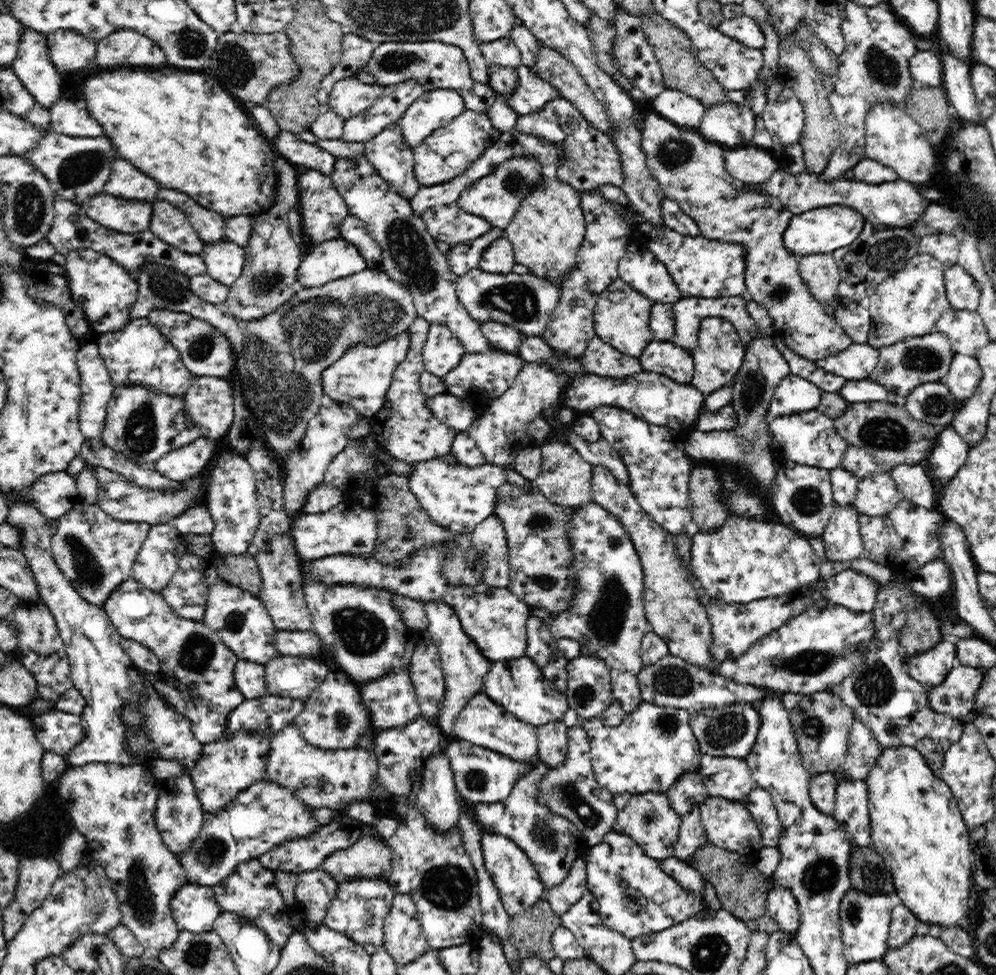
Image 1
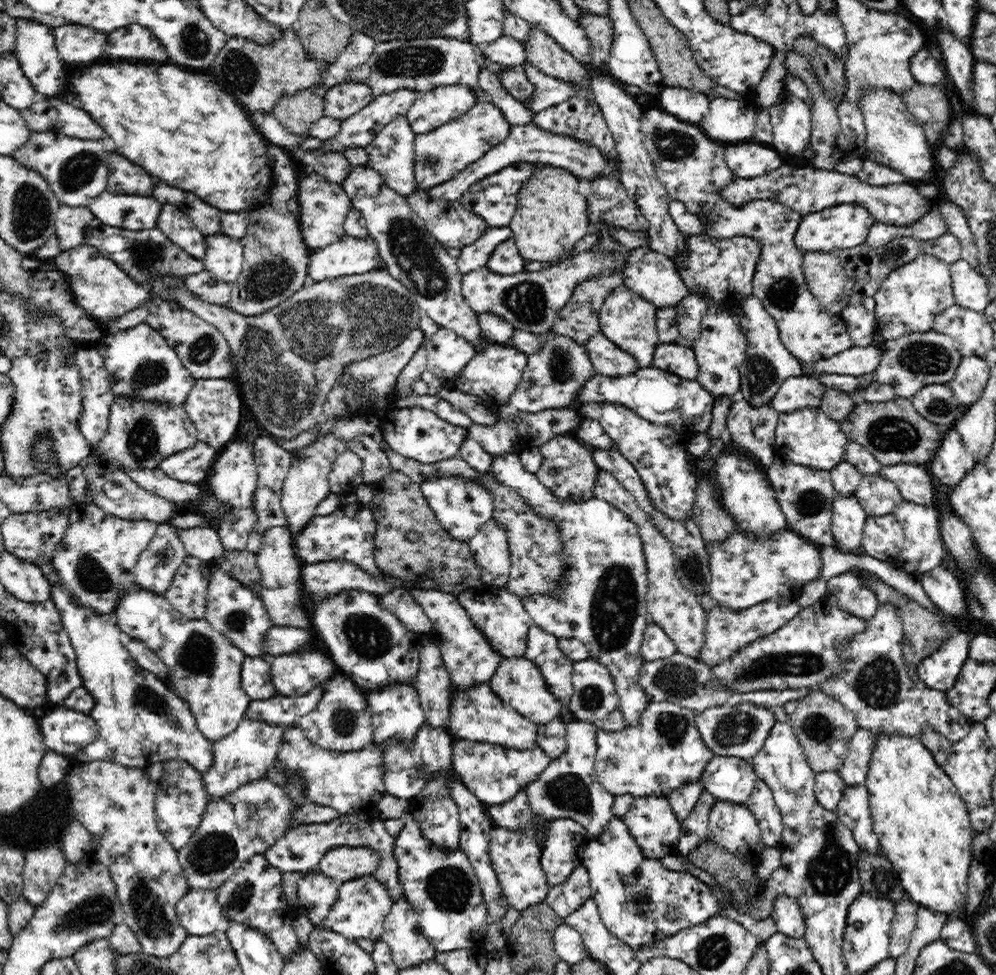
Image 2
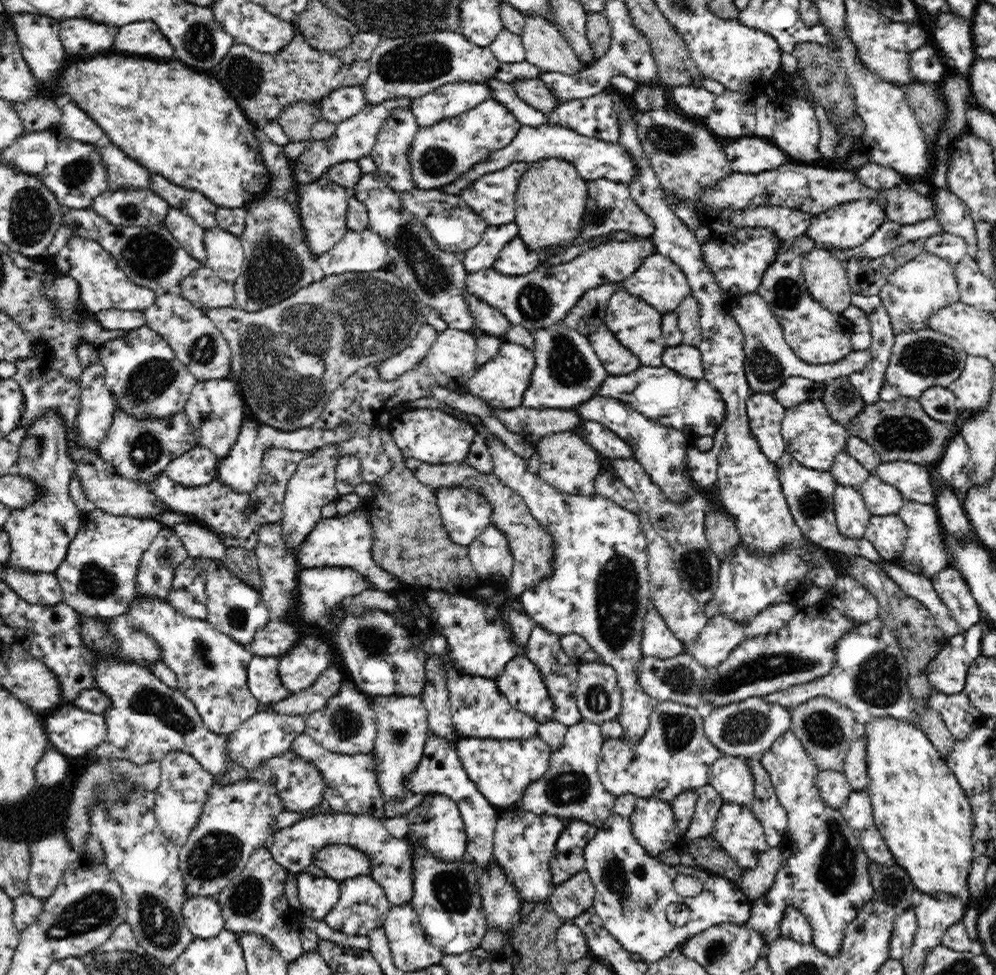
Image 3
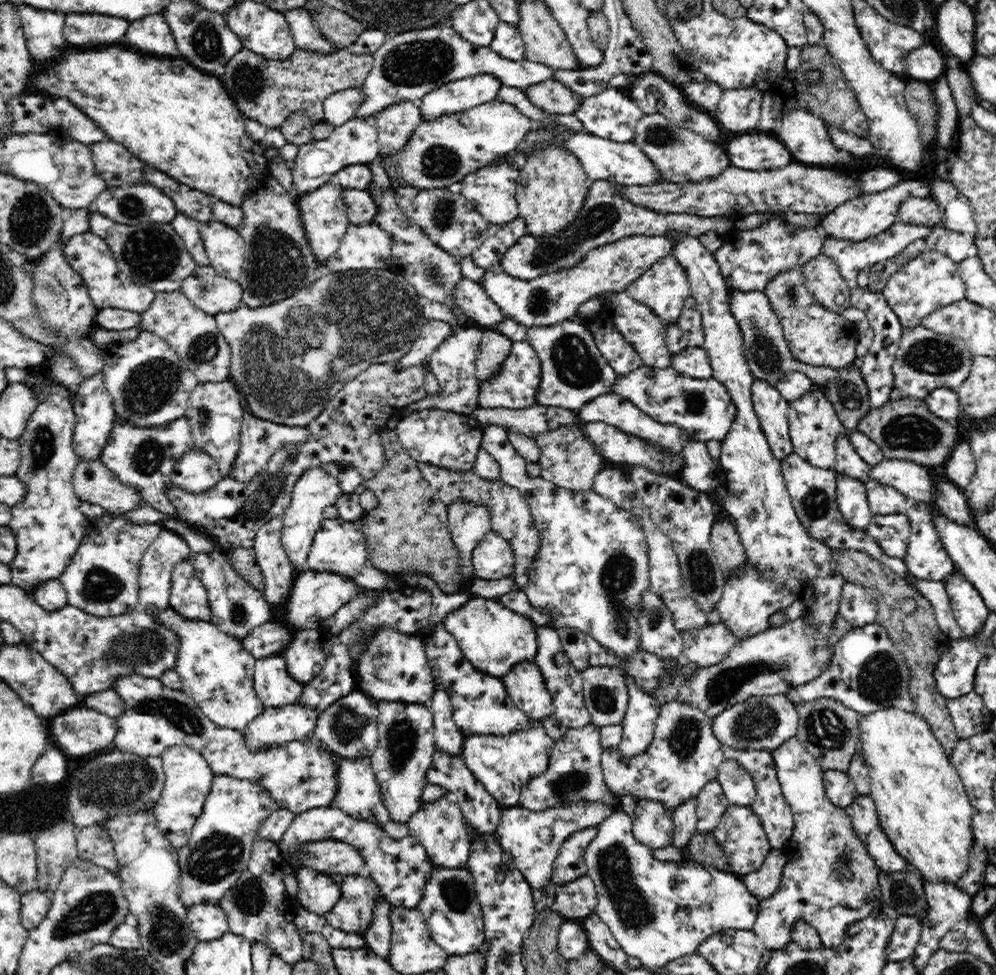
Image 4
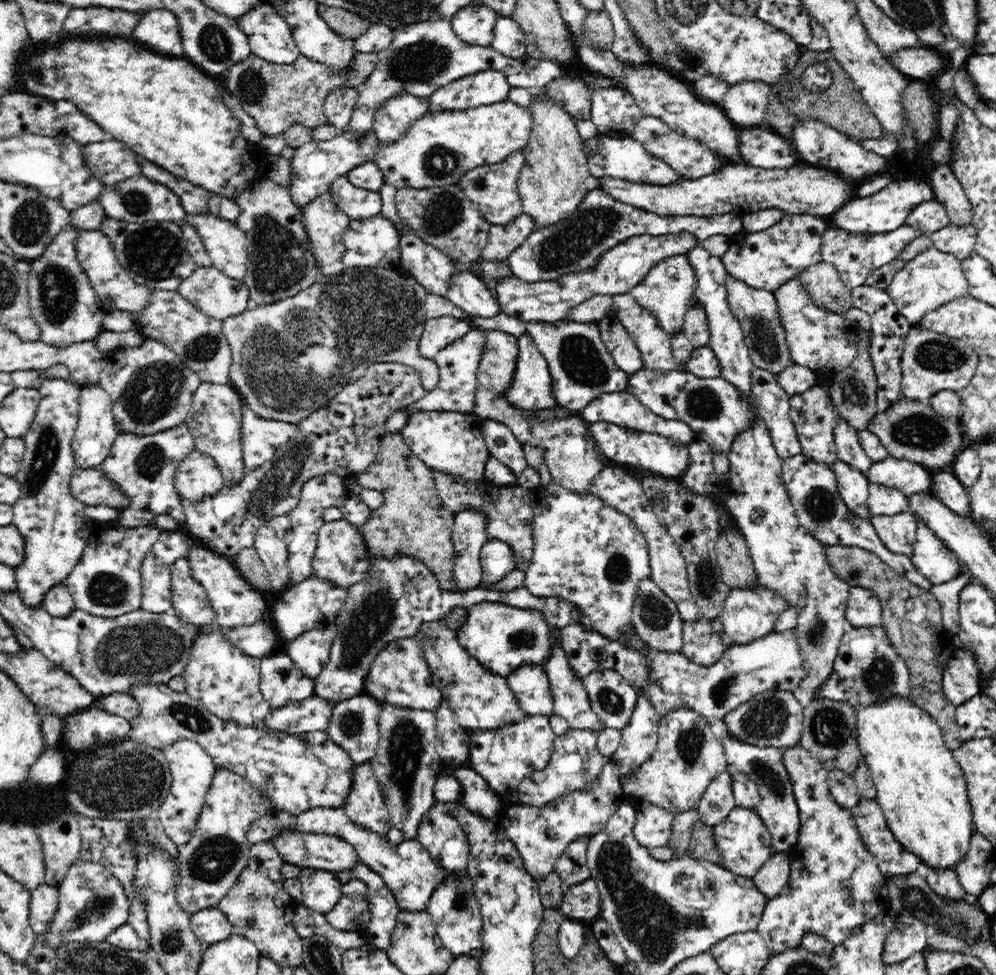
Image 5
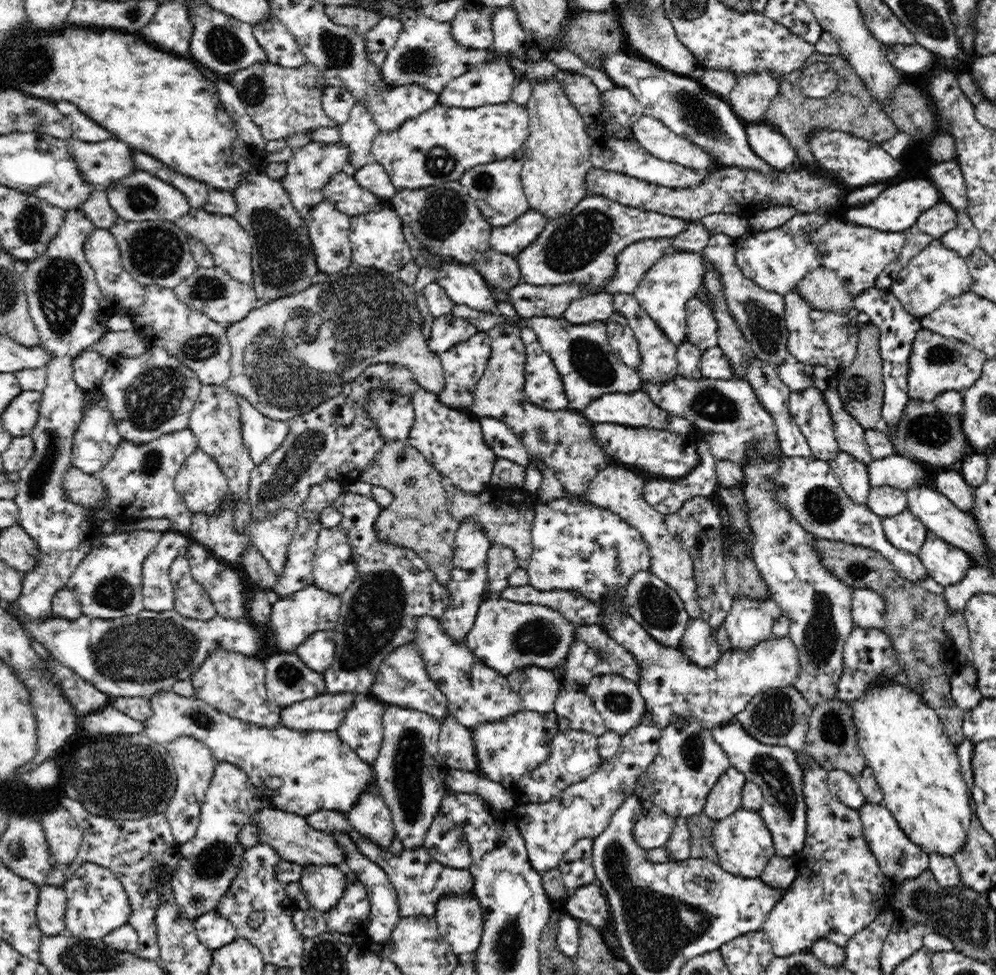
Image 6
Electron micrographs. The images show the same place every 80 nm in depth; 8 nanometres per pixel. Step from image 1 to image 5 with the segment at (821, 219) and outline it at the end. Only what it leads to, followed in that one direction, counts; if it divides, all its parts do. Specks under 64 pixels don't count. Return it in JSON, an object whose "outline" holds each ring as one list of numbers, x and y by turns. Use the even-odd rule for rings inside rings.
{"outline":[[915,179,902,180,902,182,891,181,880,192,867,197,858,196,845,202,836,212,827,217,827,220,831,226,854,234,892,232,905,224,905,218,910,214,911,208,934,199,934,191,928,182]]}

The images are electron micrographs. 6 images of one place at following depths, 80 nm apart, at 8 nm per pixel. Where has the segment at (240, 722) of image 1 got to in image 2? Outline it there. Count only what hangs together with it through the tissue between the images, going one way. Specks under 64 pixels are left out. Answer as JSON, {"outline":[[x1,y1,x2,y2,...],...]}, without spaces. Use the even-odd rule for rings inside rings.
{"outline":[[324,683,318,684,310,692,300,696,276,695,275,697,250,701,245,718,248,720,263,720,272,726,288,726,296,724,301,716,308,714,317,707]]}

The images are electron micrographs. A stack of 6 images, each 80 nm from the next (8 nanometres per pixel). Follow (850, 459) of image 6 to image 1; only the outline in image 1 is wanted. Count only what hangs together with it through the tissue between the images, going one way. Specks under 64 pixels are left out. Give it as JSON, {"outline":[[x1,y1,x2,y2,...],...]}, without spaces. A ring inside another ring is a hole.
{"outline":[[834,505,830,522,821,538,828,560,844,563,864,557,858,518,860,513,853,505]]}

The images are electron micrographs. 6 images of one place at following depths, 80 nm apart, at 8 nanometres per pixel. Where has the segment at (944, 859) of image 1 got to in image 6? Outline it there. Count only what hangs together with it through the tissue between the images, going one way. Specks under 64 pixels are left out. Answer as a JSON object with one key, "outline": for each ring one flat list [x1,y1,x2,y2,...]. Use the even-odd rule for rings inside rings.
{"outline":[[899,682,874,684,862,698,850,702,850,706,858,735,858,748,882,790,883,797,879,803,889,809,898,826,924,852,954,856,966,842,966,834,970,830,970,794,963,778,956,745,950,742,937,712,908,684,904,686]]}

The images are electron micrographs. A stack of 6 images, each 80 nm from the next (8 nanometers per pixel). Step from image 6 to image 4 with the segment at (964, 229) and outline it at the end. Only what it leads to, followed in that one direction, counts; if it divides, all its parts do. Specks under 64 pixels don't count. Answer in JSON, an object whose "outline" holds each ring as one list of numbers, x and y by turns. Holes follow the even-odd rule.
{"outline":[[944,226,934,227,925,241,928,249,949,256,956,263,975,253,974,236,960,234]]}

